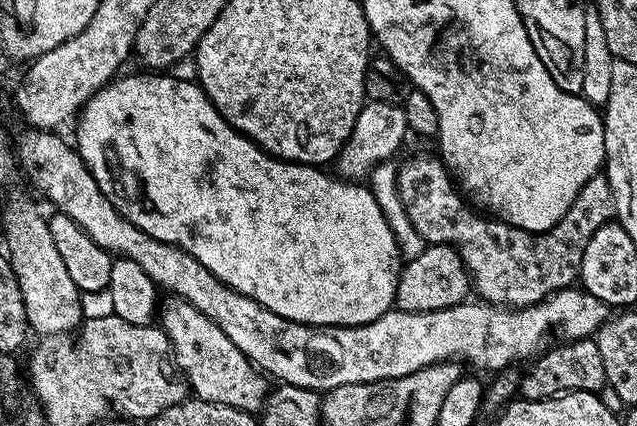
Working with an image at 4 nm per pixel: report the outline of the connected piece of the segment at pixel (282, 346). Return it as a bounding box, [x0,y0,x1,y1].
[16,129,612,393]

